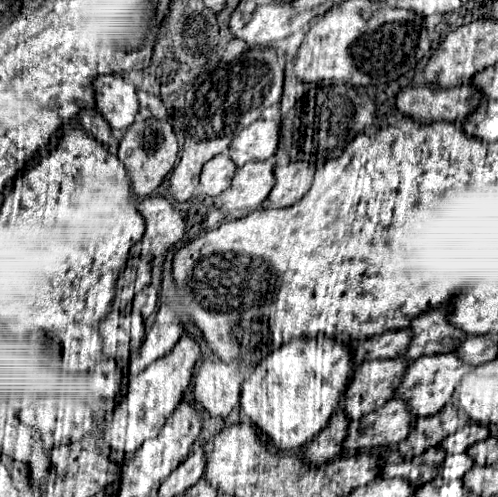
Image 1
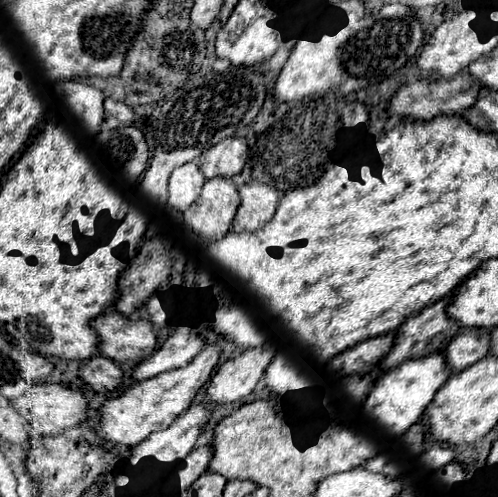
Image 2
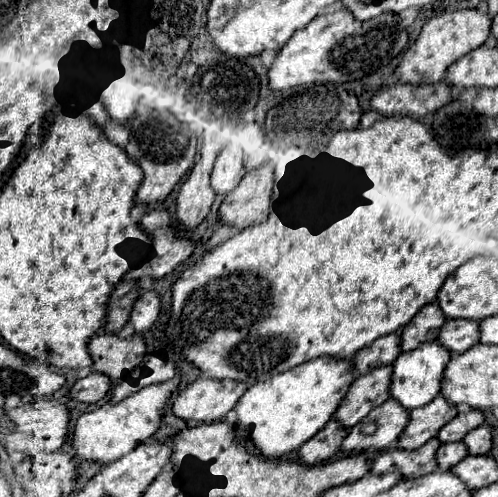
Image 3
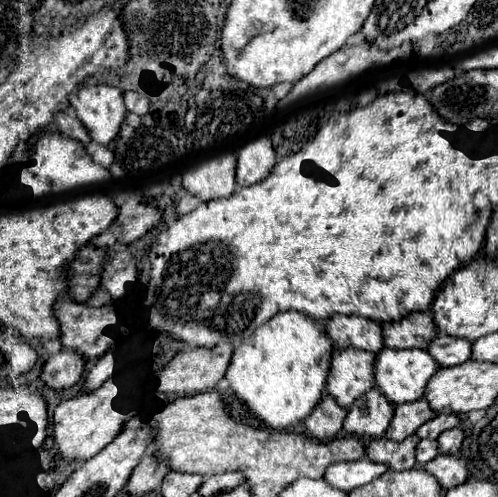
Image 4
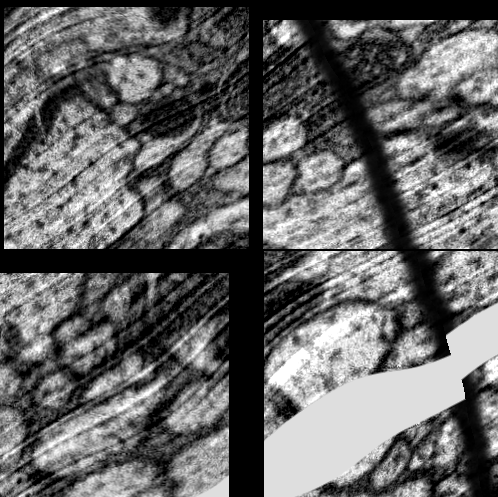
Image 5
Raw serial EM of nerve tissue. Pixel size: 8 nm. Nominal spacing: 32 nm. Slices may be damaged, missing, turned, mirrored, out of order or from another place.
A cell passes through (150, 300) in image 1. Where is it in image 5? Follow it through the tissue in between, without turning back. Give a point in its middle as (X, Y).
(118, 303)

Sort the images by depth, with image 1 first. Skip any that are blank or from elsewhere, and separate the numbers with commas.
1, 2, 5, 3, 4

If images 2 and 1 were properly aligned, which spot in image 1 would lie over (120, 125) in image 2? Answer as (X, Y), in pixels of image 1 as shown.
(150, 115)

